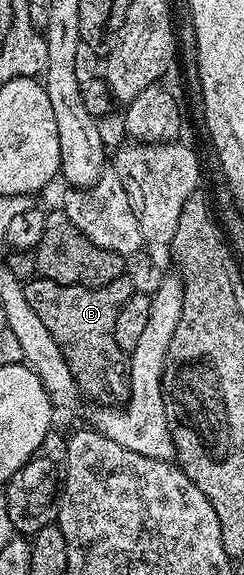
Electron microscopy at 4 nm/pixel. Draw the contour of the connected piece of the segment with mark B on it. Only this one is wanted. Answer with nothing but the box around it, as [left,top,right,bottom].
[24,277,132,404]

